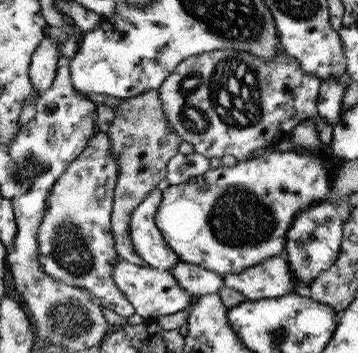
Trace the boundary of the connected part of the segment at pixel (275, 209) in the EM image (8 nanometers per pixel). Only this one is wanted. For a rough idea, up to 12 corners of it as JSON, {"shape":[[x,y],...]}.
{"shape":[[323,151],[162,185],[156,225],[221,276],[284,256],[327,199]]}

